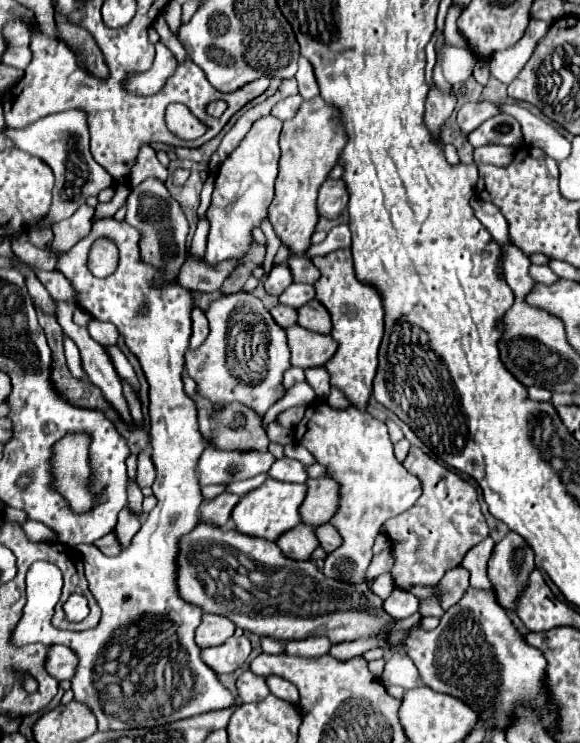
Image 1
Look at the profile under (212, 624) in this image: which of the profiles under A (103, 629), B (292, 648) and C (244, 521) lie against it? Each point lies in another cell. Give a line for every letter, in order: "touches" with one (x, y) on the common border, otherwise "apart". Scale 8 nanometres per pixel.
A: touches (195, 633)
B: apart
C: apart

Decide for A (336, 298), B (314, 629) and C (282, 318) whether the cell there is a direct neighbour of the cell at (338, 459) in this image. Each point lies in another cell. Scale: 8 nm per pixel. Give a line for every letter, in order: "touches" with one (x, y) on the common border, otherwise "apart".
A: touches (359, 409)
B: touches (347, 581)
C: apart

